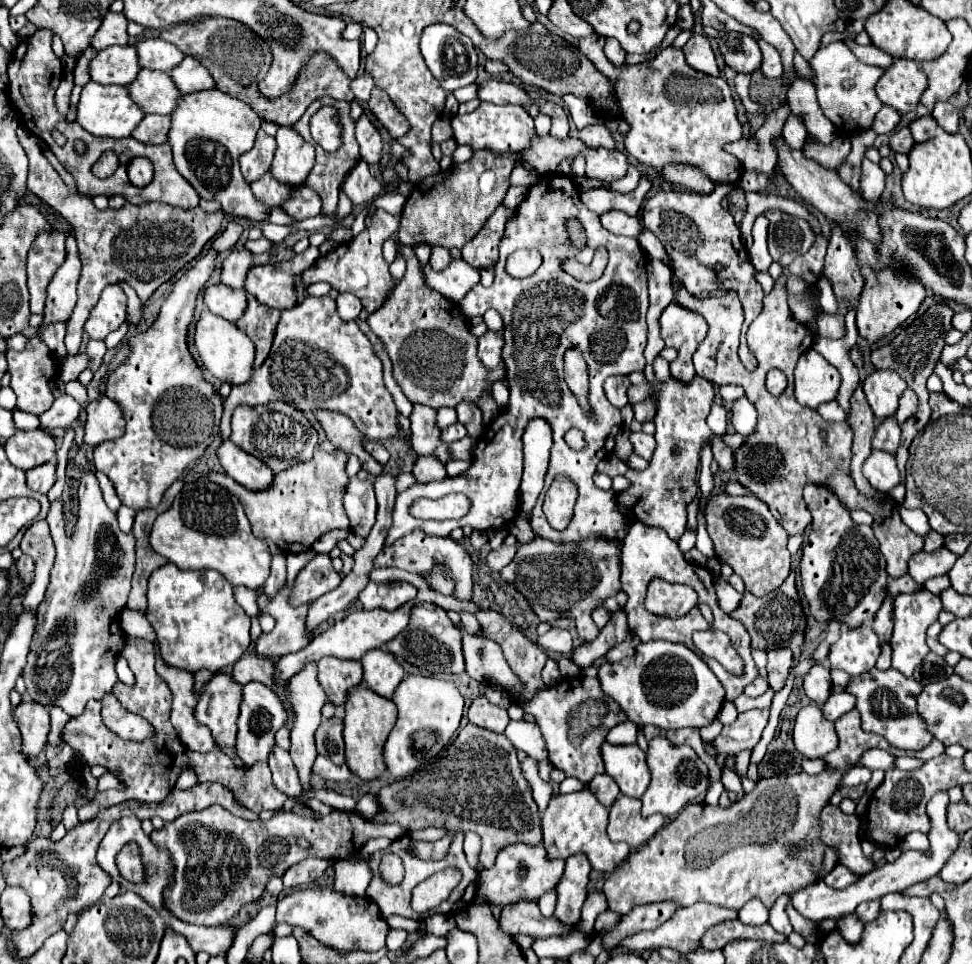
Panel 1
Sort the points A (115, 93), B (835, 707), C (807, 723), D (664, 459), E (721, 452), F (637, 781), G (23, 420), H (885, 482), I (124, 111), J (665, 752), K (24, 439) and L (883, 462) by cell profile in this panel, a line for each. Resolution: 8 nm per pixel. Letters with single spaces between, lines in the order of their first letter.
A I
B
C
D
E
F
G
H L
J
K

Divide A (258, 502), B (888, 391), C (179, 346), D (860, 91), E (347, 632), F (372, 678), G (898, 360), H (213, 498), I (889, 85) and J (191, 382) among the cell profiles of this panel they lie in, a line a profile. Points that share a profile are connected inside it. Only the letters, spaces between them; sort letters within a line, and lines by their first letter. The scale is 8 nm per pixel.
A
B
C J
D
E
F
G
H
I

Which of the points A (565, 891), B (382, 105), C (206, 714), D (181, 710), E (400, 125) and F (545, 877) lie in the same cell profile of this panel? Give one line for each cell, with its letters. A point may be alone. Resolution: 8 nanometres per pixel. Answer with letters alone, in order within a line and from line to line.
A
B E
C
D
F

